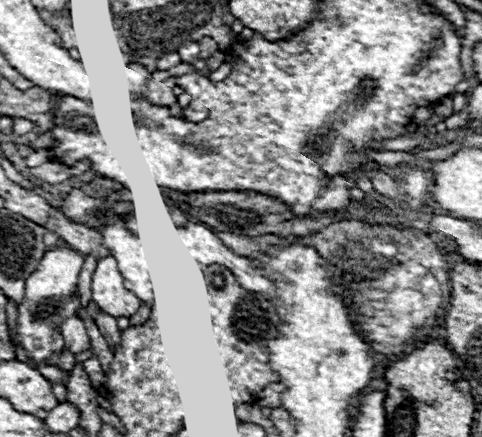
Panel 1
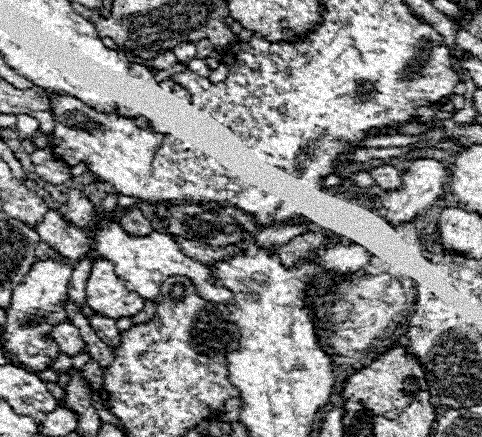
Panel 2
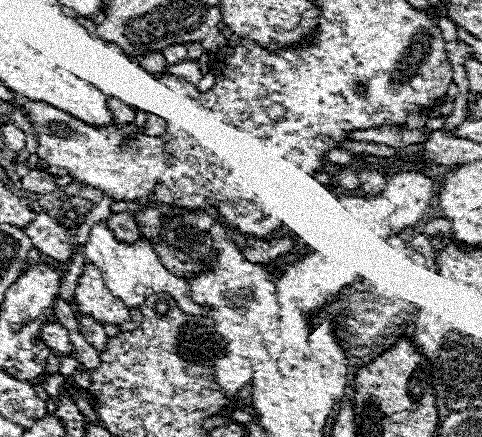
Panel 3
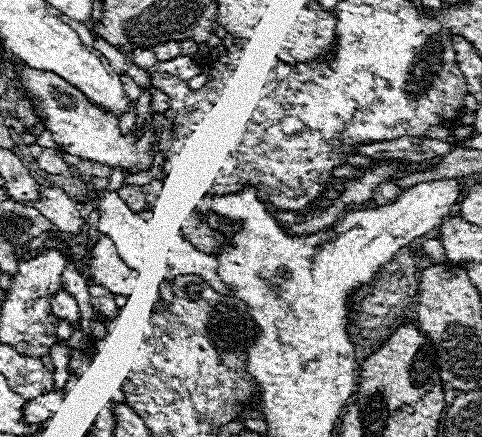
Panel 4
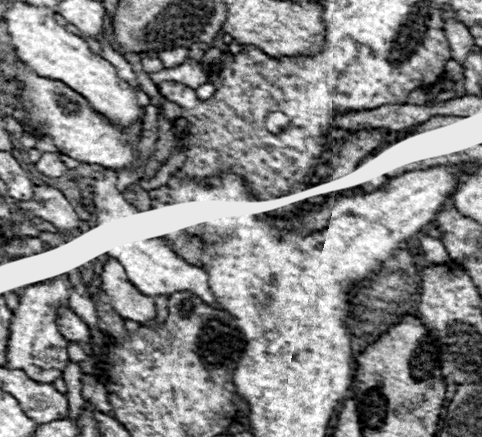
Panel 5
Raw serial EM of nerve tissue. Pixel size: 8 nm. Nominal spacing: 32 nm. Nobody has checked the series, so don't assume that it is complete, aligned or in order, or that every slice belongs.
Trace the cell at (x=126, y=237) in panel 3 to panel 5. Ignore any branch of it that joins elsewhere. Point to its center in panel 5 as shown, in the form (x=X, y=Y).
(x=140, y=198)

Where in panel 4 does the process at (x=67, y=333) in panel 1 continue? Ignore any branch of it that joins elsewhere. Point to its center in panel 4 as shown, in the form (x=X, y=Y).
(x=62, y=304)

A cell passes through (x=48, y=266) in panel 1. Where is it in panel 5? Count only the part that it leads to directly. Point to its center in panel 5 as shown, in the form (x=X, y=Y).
(x=36, y=346)

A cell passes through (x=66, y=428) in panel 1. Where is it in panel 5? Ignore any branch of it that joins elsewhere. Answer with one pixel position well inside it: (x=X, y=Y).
(x=51, y=435)

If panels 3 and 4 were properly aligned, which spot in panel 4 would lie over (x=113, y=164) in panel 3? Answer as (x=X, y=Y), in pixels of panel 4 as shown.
(x=119, y=141)

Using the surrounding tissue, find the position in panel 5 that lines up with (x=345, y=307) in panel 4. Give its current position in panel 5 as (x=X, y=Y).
(x=339, y=297)

